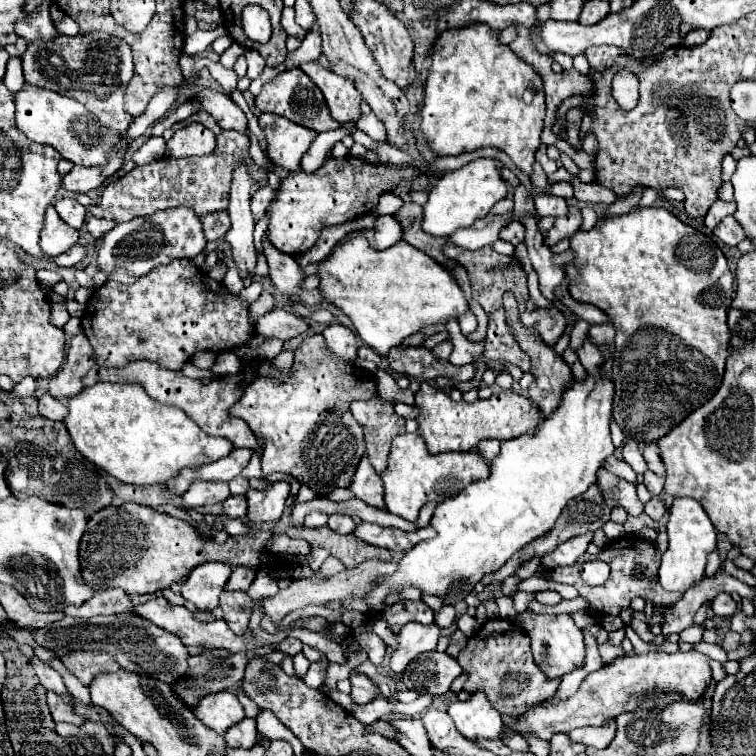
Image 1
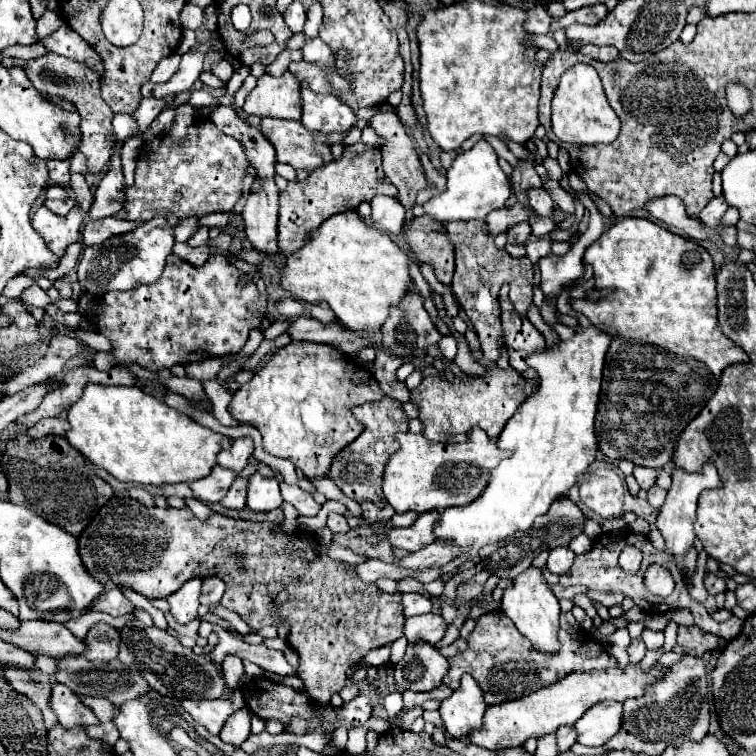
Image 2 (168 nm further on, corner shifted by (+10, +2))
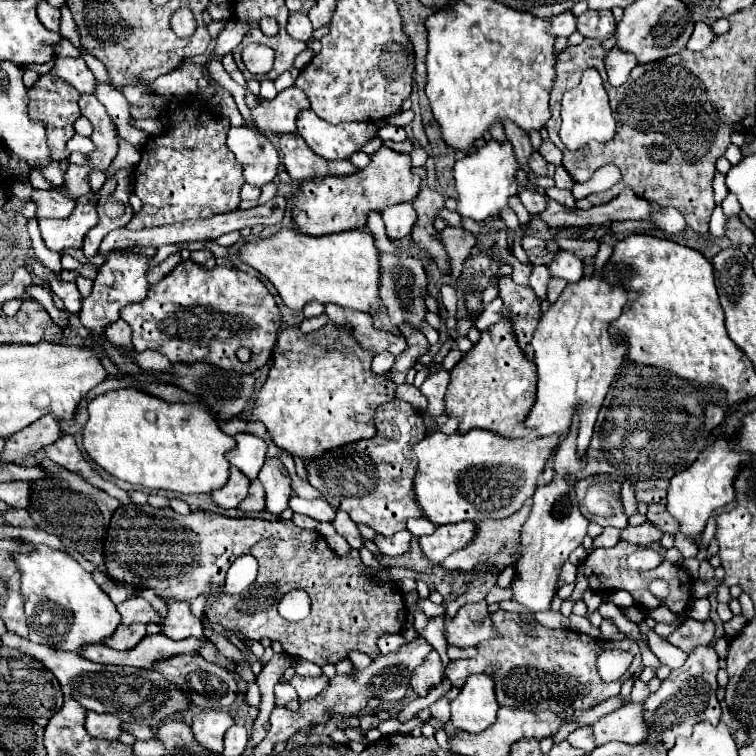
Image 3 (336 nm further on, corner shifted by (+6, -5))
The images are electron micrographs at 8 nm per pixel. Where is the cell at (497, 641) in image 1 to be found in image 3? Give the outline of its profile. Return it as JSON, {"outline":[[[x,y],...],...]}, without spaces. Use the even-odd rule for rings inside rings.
{"outline":[[[498,610],[494,612],[492,616],[492,624],[494,624],[494,630],[498,632],[496,638],[492,640],[486,640],[484,644],[478,644],[478,654],[476,658],[472,660],[452,660],[448,666],[446,666],[446,678],[450,680],[450,684],[454,688],[462,688],[466,678],[474,672],[482,672],[482,674],[488,674],[492,680],[494,680],[494,686],[496,686],[496,700],[500,706],[510,706],[510,708],[528,708],[528,710],[544,710],[544,708],[554,708],[556,712],[570,712],[570,710],[586,710],[586,708],[592,708],[612,696],[618,696],[620,694],[620,686],[622,686],[622,680],[616,680],[616,682],[604,682],[600,676],[598,676],[598,670],[596,670],[596,656],[602,652],[602,650],[608,650],[608,648],[620,648],[620,650],[626,650],[626,652],[632,652],[634,654],[634,660],[628,668],[628,672],[624,676],[632,676],[632,672],[640,666],[640,650],[638,646],[632,642],[632,640],[624,640],[624,642],[602,642],[598,638],[592,638],[592,636],[586,636],[586,634],[580,634],[580,632],[572,632],[572,630],[550,630],[550,628],[538,628],[536,630],[536,636],[530,636],[530,634],[524,634],[518,626],[518,616],[516,614],[510,614],[510,612],[504,612],[504,610]]]}

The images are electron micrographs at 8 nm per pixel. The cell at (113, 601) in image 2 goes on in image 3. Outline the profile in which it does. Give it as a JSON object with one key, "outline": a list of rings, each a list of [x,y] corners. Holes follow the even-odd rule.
{"outline":[[[142,596],[128,598],[128,600],[120,602],[116,608],[118,608],[118,612],[122,614],[122,624],[134,624],[134,622],[142,622],[142,624],[162,622],[162,618],[154,612],[154,608],[152,608]]]}

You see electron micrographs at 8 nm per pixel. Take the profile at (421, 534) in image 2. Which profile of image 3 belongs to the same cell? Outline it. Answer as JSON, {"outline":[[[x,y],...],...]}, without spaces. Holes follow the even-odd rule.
{"outline":[[[456,522],[456,524],[440,524],[434,534],[420,536],[418,544],[422,554],[434,564],[442,562],[450,552],[464,548],[474,536],[474,522]]]}

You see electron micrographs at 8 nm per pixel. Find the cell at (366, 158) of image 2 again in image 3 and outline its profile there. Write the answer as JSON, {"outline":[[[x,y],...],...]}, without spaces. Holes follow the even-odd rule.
{"outline":[[[380,146],[370,156],[370,164],[364,170],[358,170],[348,176],[326,176],[300,182],[290,198],[292,222],[302,234],[308,236],[324,236],[342,230],[364,228],[366,218],[372,210],[380,212],[386,206],[410,202],[412,196],[416,196],[418,192],[420,178],[412,174],[410,156]]]}

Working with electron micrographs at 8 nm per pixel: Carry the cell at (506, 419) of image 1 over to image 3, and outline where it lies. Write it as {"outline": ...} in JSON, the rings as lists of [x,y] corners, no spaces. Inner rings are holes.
{"outline":[[[498,322],[488,332],[482,332],[480,342],[452,368],[444,396],[444,414],[458,418],[460,434],[482,428],[508,440],[526,438],[524,418],[536,400],[536,382],[532,362],[524,358],[514,340],[512,322]]]}

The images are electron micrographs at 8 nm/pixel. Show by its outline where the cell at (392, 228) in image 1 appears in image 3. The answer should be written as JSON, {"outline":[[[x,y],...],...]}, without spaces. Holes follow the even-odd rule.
{"outline":[[[394,204],[384,208],[384,212],[380,212],[384,222],[386,222],[386,234],[390,240],[400,240],[406,238],[412,230],[412,224],[416,222],[416,212],[412,208],[412,204]]]}

